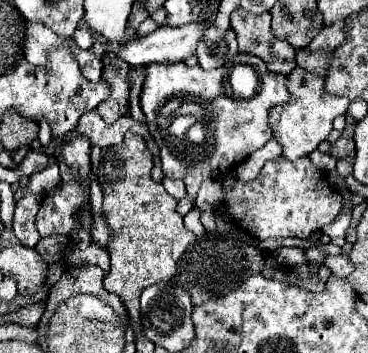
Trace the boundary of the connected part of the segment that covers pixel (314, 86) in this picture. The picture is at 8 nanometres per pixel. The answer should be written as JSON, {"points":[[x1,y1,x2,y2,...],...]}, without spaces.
{"points":[[294,67,290,75,286,75,286,87,290,91,290,99,274,109,270,109,270,127,274,139,282,145,282,157,298,159,310,155,320,141,328,139,332,131,332,121,338,115,344,115,350,101,346,97,334,97,324,91,324,79,318,75,306,73,302,67]]}

